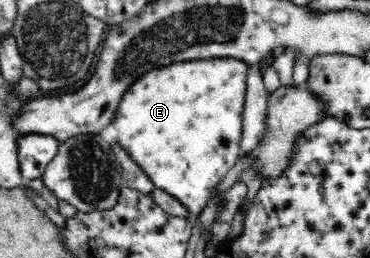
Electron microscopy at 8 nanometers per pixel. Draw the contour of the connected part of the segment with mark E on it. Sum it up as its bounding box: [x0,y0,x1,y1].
[113,57,250,220]

